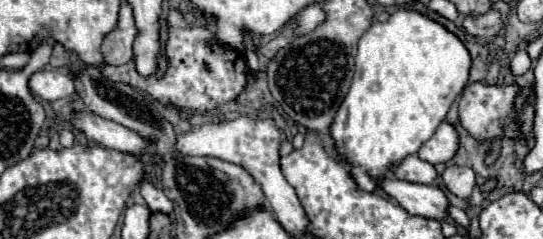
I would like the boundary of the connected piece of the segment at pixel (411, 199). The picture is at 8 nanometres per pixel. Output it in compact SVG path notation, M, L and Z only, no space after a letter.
M385 176L379 180L381 190L385 190L393 200L397 200L409 214L443 220L447 218L447 198L445 194L431 184L413 184L407 180L397 180Z

